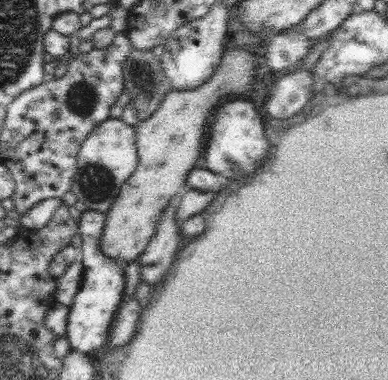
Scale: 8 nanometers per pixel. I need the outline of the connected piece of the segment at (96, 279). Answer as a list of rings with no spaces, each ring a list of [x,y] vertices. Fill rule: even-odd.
[[[86,210],[78,220],[78,233],[82,237],[82,245],[78,249],[79,259],[83,263],[84,273],[78,292],[69,309],[67,339],[73,351],[91,353],[103,347],[109,341],[109,333],[114,317],[119,310],[126,287],[125,263],[115,261],[101,251],[101,236],[105,227],[106,214],[95,210]]]

